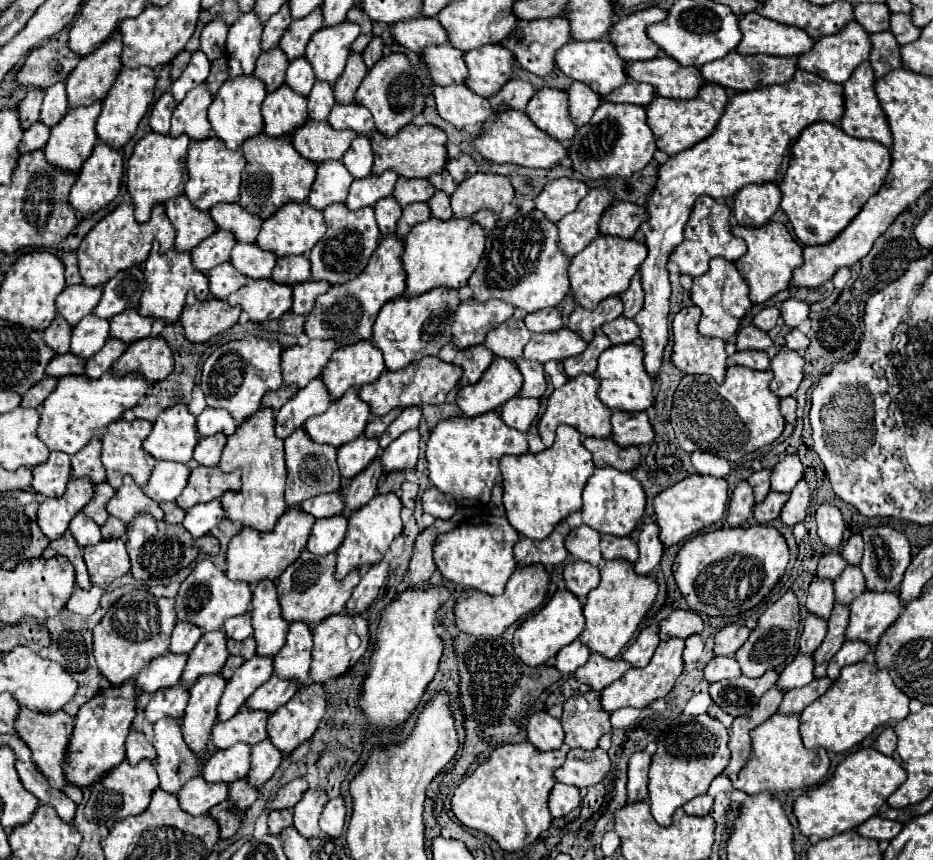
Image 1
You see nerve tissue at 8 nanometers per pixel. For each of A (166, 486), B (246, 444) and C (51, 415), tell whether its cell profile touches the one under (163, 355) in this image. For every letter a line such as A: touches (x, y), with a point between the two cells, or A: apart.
A: apart
B: apart
C: touches (133, 371)

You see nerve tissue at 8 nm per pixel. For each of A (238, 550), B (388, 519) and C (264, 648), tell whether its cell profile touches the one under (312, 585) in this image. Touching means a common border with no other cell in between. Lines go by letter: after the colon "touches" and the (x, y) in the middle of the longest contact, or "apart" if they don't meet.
A: touches (290, 563)
B: touches (335, 569)
C: touches (279, 602)

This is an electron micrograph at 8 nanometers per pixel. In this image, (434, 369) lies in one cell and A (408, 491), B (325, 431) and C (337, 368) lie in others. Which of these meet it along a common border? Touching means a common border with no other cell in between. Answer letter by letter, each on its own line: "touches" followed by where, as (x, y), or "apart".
A: apart
B: touches (363, 402)
C: touches (372, 381)

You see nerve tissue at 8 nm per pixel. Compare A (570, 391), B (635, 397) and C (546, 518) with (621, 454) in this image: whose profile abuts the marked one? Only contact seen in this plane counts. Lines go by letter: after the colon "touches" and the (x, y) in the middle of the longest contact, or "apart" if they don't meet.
A: touches (596, 436)
B: apart
C: touches (588, 451)

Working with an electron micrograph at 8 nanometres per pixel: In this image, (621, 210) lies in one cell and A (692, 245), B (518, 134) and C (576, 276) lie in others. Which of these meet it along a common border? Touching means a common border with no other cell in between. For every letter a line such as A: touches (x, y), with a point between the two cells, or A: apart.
A: apart
B: apart
C: touches (615, 235)

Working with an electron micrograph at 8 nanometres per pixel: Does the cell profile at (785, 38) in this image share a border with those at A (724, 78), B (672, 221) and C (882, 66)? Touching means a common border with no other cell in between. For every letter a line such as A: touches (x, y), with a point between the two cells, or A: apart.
A: touches (765, 54)
B: touches (807, 50)
C: apart

